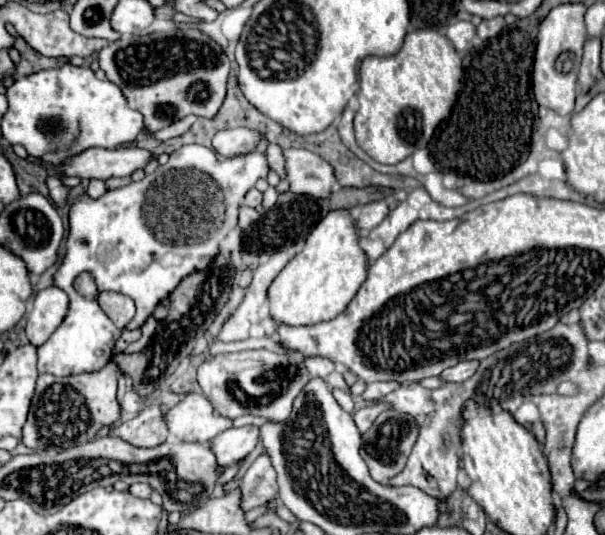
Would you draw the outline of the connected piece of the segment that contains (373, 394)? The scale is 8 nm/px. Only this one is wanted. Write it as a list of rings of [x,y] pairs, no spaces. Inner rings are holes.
[[[390,380],[390,382],[372,382],[366,392],[360,396],[364,402],[372,402],[372,400],[378,400],[378,398],[384,398],[386,394],[390,394],[392,390],[396,390],[400,384],[396,380]]]

